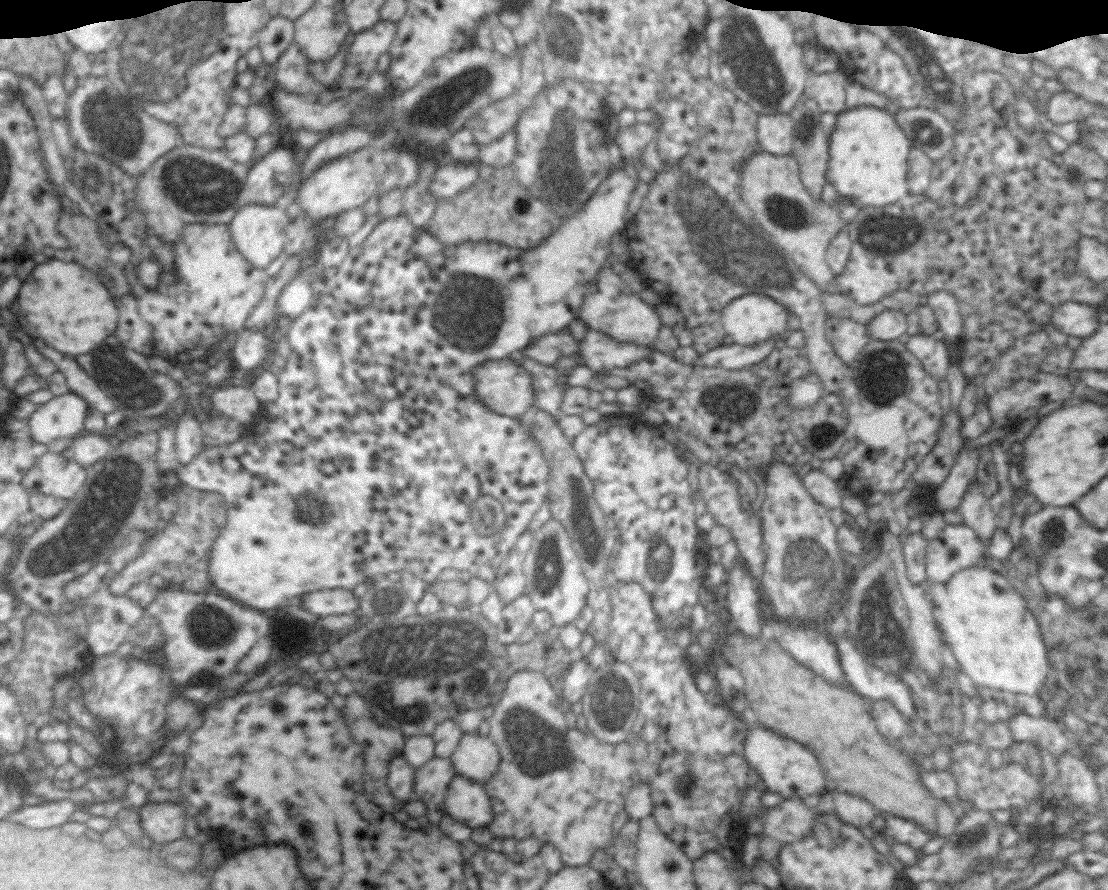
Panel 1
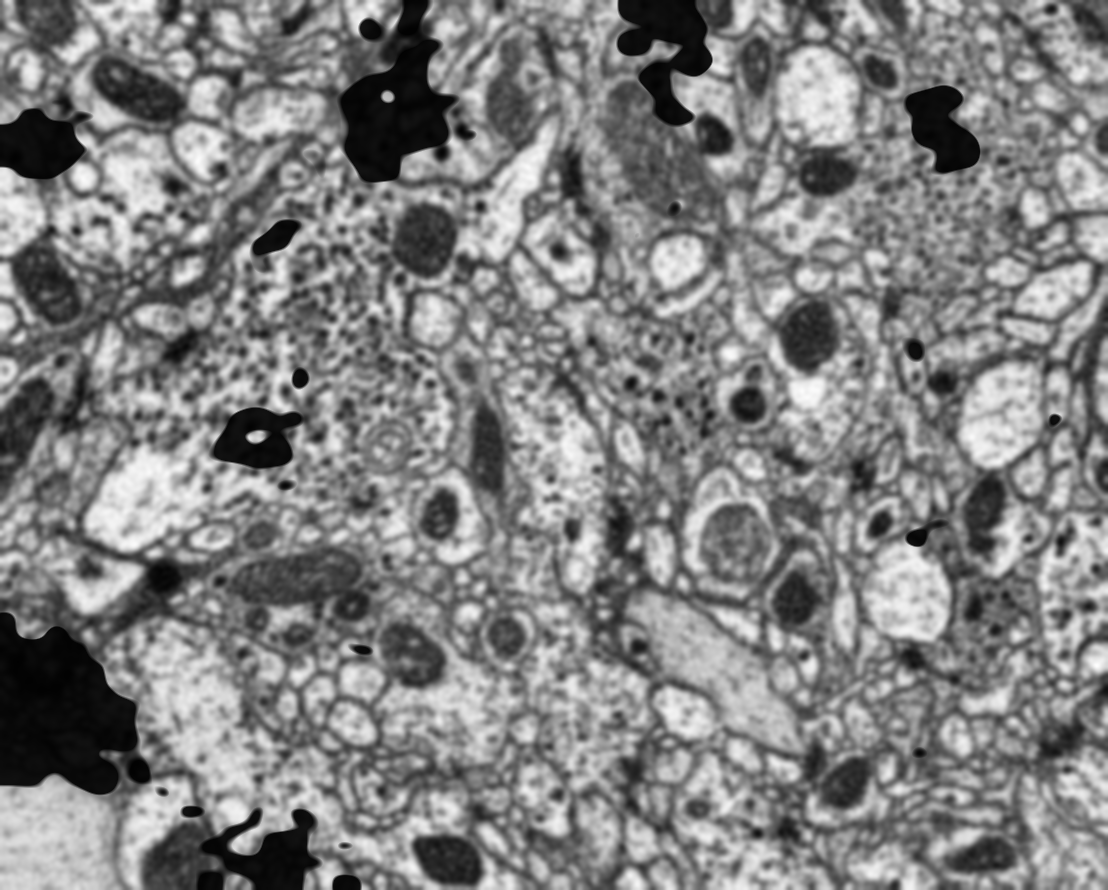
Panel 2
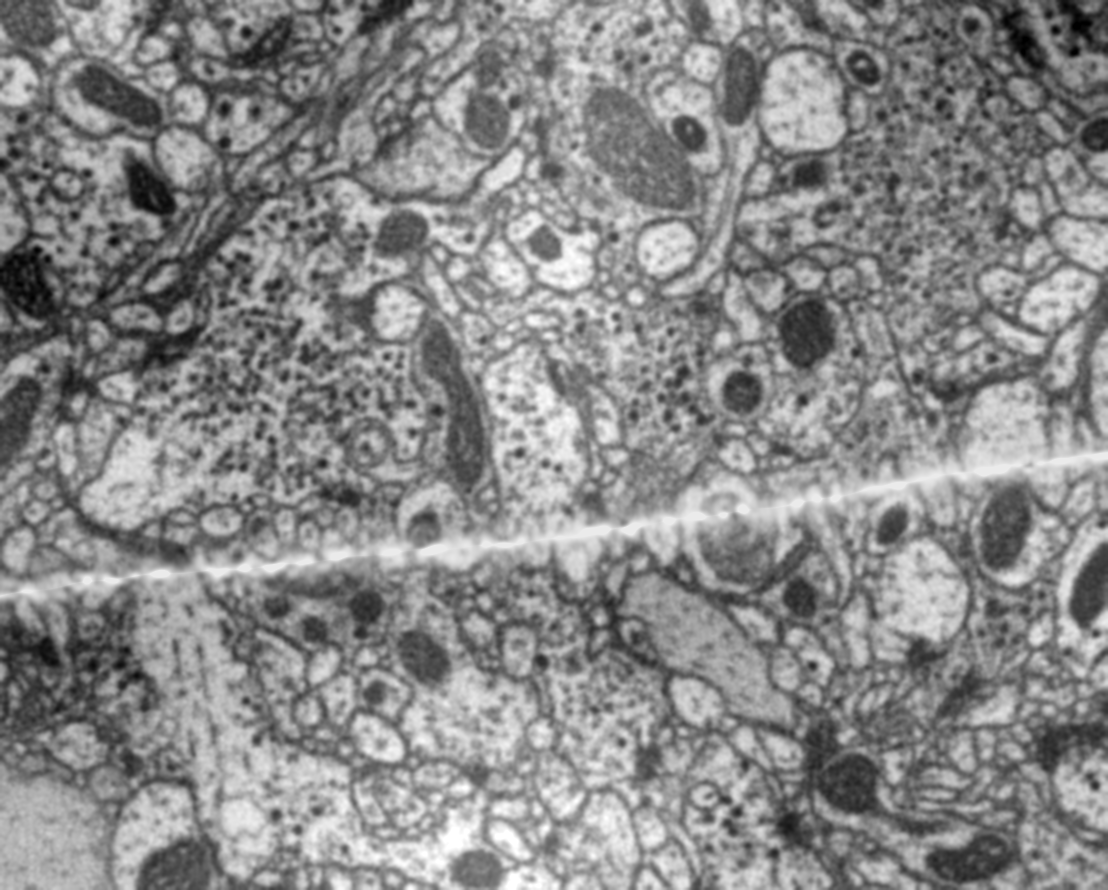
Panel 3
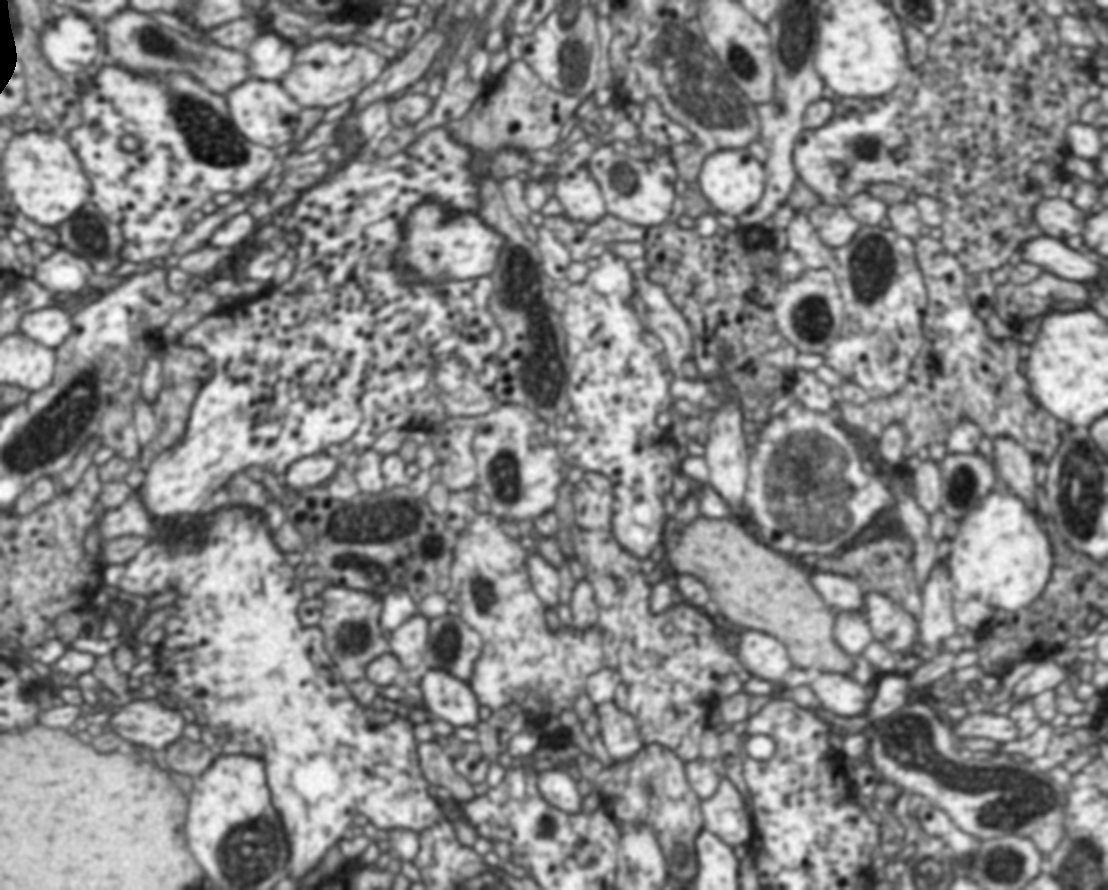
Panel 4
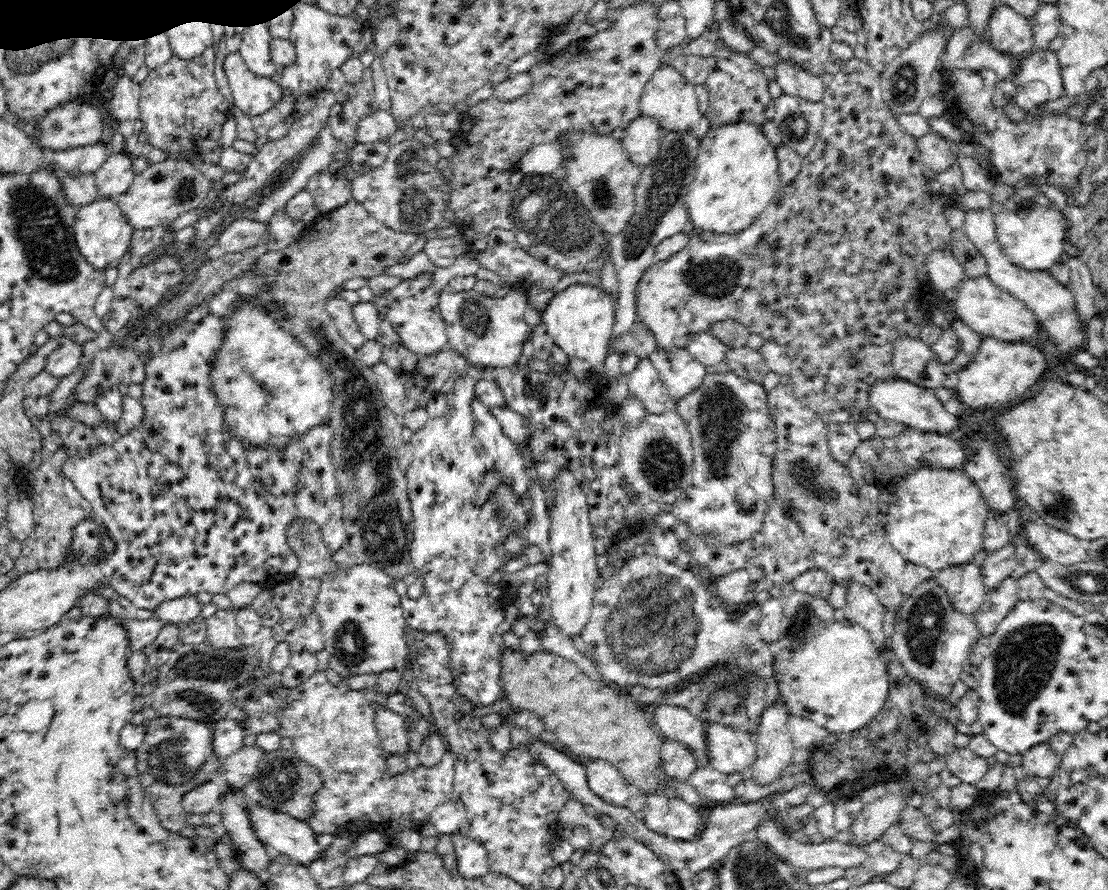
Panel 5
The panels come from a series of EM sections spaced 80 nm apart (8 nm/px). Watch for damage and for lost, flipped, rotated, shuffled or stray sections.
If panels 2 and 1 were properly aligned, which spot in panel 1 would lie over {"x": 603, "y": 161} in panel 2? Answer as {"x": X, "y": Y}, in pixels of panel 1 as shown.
{"x": 667, "y": 237}

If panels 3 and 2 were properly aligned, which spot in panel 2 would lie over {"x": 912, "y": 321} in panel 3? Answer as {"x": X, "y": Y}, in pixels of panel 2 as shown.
{"x": 915, "y": 314}

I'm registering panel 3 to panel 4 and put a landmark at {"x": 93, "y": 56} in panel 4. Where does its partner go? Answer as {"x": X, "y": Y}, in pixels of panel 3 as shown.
{"x": 36, "y": 94}

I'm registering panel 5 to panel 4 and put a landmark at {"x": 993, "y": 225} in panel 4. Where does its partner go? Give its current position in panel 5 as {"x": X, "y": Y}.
{"x": 849, "y": 371}

